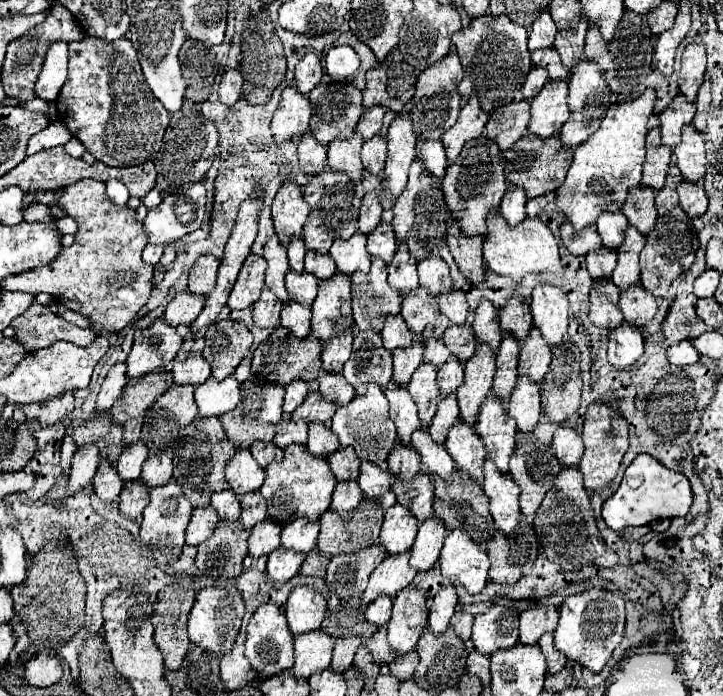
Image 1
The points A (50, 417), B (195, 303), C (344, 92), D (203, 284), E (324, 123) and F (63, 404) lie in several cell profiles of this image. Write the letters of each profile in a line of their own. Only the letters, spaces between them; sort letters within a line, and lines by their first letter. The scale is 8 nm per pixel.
A F
B
C E
D

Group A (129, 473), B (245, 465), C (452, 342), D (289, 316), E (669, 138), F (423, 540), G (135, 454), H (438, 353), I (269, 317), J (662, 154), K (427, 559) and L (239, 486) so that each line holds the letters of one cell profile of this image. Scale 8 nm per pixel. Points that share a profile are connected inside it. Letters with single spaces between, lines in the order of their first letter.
A G
B L
C
D
E
F K
H
I
J

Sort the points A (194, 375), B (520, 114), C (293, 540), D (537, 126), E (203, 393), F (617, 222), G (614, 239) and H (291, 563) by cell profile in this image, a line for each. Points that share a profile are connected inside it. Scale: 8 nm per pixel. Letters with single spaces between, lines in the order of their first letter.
A
B
C
D
E
F G
H

